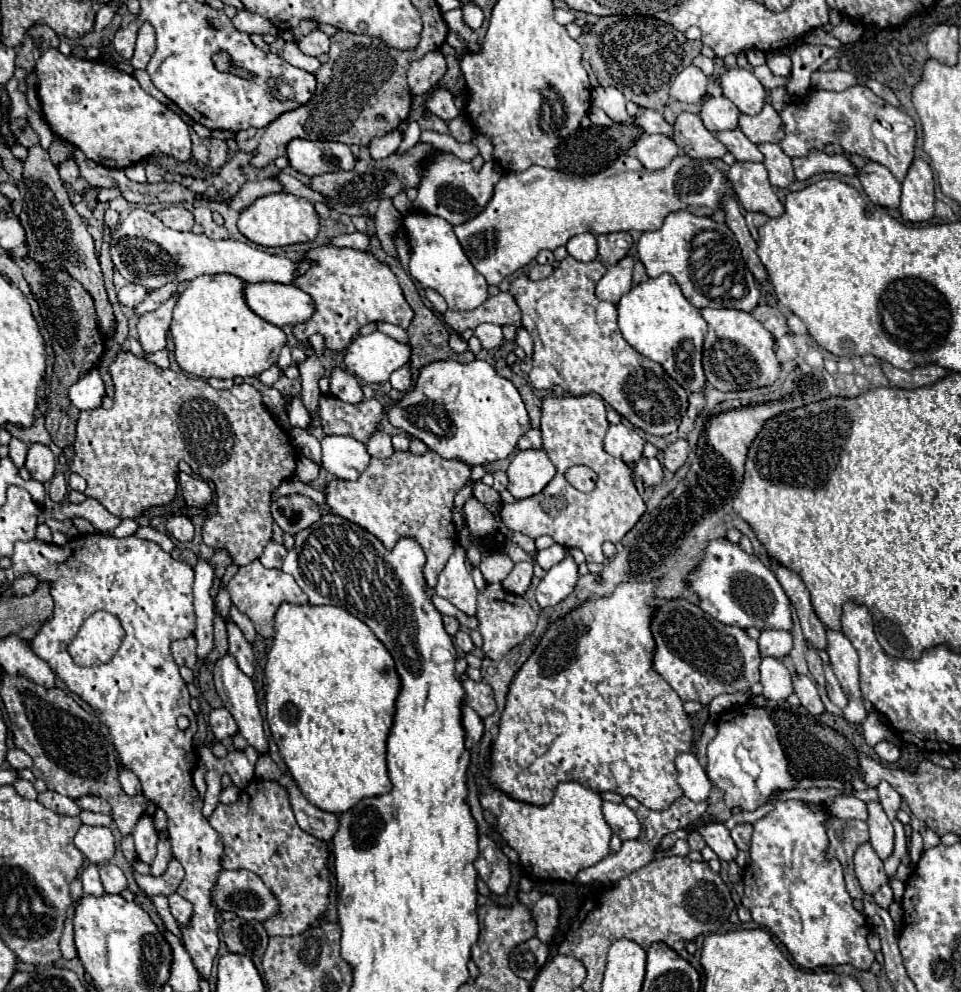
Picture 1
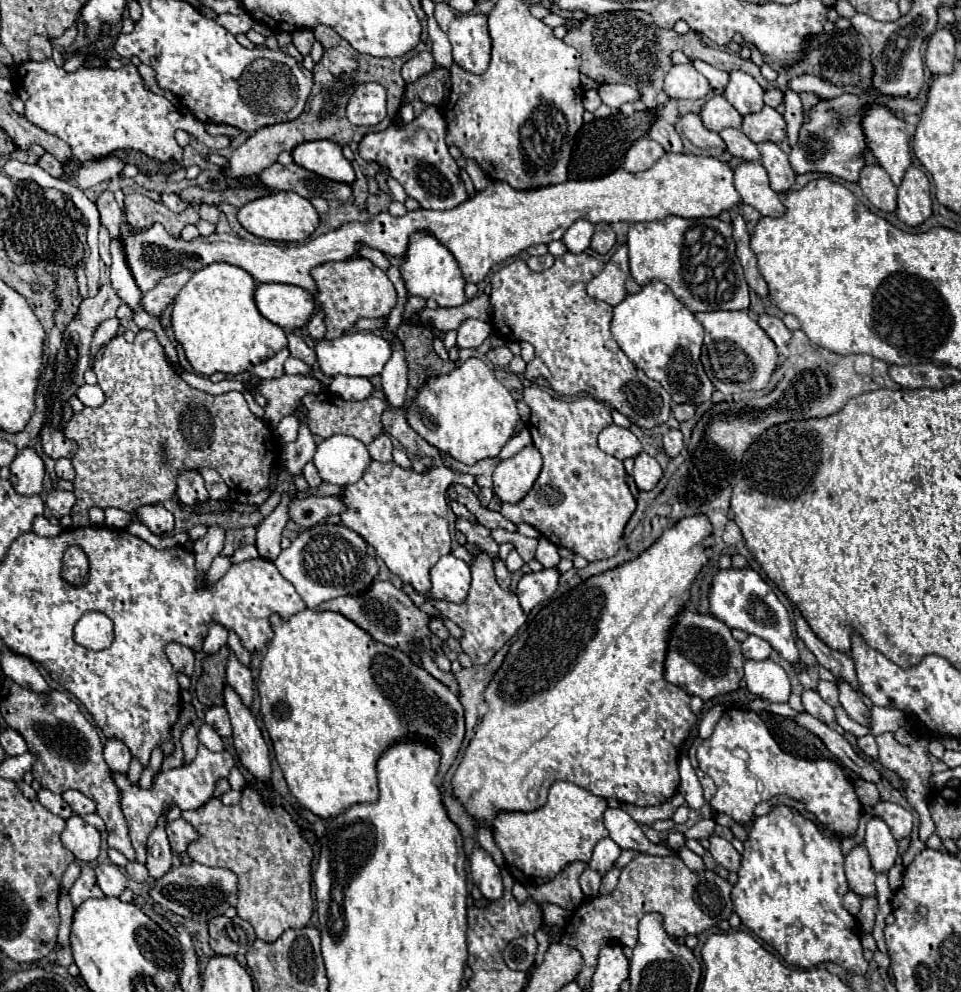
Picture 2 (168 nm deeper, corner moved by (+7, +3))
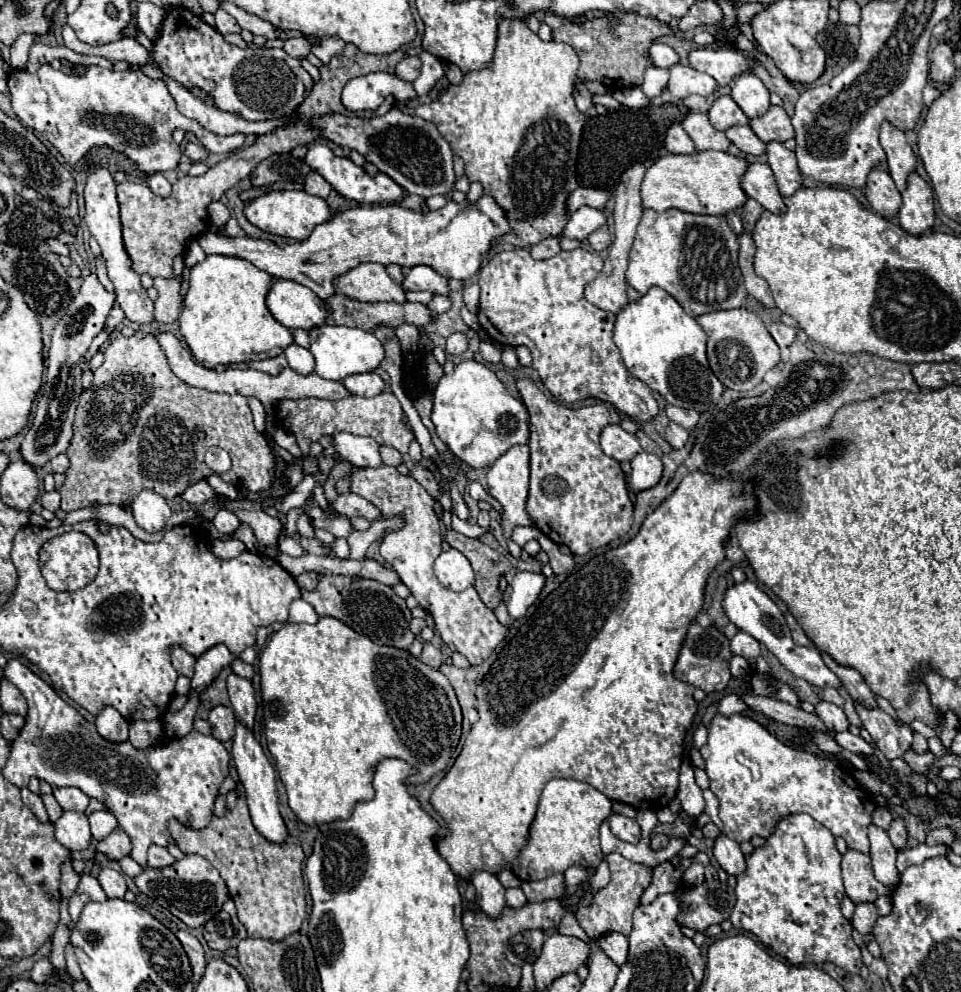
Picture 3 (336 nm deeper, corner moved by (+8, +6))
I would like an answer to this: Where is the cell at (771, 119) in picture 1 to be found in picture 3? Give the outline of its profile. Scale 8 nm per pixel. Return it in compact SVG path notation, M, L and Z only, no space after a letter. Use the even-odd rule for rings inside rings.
M770 106L764 116L752 118L750 128L762 142L786 142L788 138L794 138L794 128L782 106Z

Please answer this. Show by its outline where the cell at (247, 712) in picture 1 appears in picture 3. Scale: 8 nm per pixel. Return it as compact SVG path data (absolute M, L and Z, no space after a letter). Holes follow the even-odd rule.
M236 720L236 734L232 738L234 746L232 746L232 758L234 758L234 764L236 764L236 770L238 770L238 776L240 776L240 782L244 784L244 790L246 790L246 800L248 800L248 808L250 808L250 816L252 816L252 822L256 826L256 830L272 840L272 842L284 842L284 838L288 836L286 832L286 826L282 822L282 816L278 812L278 796L276 796L276 774L274 774L274 768L272 764L268 762L260 742L254 738L252 730L242 726L238 720Z

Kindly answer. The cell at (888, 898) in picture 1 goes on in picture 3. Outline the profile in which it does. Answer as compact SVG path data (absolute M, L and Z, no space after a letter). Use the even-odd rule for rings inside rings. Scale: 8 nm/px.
M862 902L856 906L854 916L852 916L852 926L860 932L860 934L870 934L874 928L874 922L878 920L878 912L874 904Z

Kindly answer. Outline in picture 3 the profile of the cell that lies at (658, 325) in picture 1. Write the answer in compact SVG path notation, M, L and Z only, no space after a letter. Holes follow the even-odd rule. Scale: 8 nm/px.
M654 286L640 300L628 302L616 316L614 342L630 374L646 382L668 404L704 412L722 396L724 386L706 360L706 332L666 290Z

